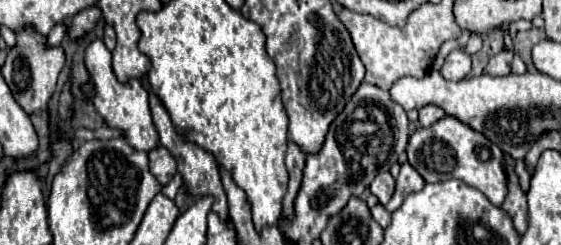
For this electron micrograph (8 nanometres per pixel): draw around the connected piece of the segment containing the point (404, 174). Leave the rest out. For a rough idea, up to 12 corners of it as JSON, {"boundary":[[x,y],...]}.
{"boundary":[[400,165],[396,193],[386,205],[396,211],[406,195],[424,187],[422,175],[410,165]]}

